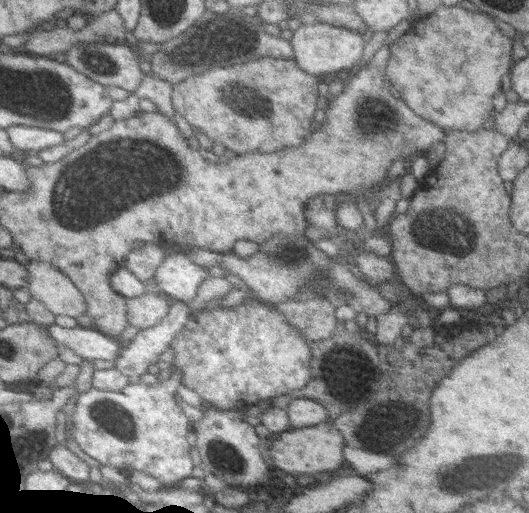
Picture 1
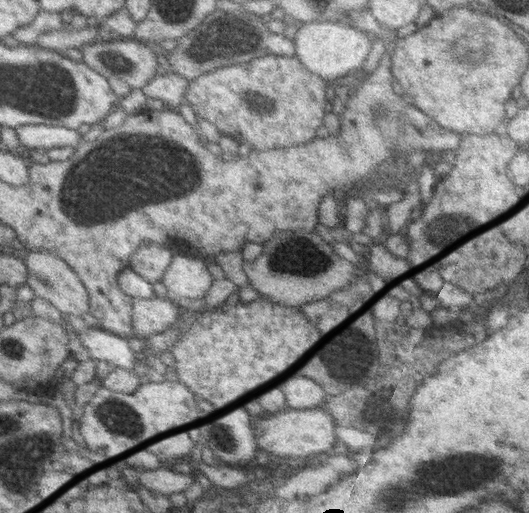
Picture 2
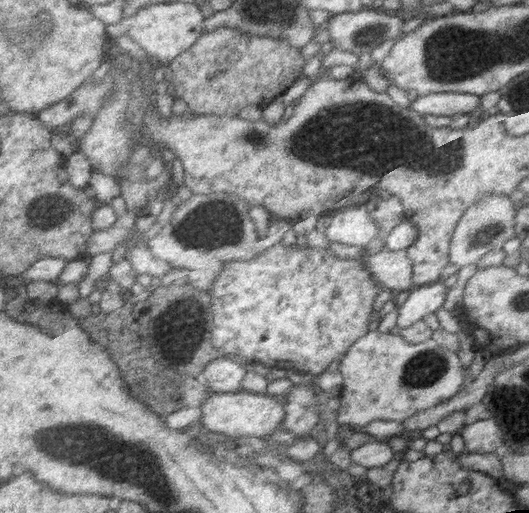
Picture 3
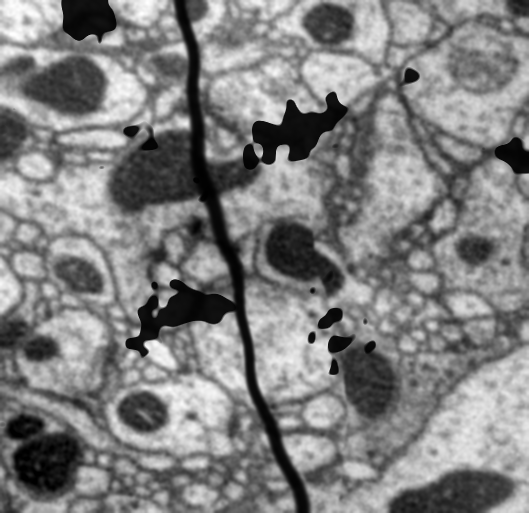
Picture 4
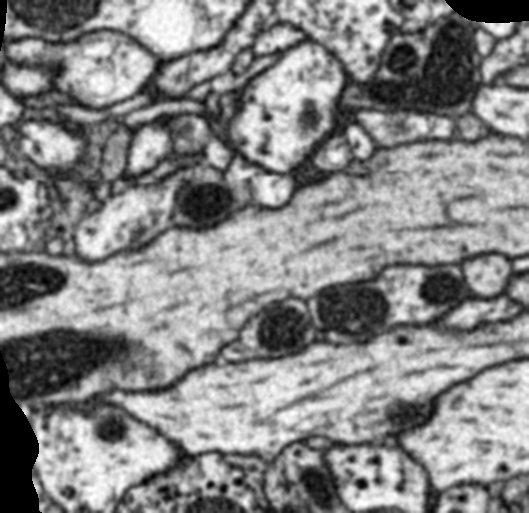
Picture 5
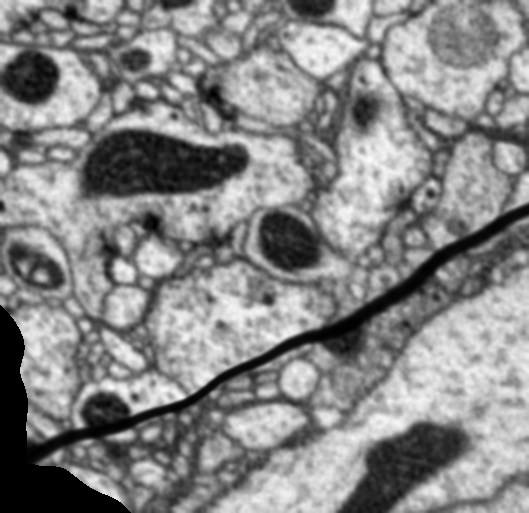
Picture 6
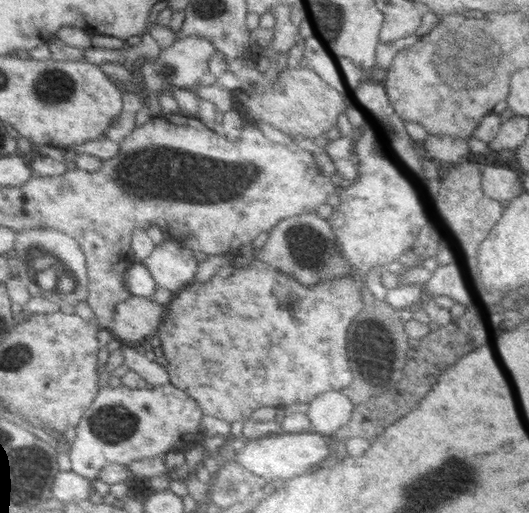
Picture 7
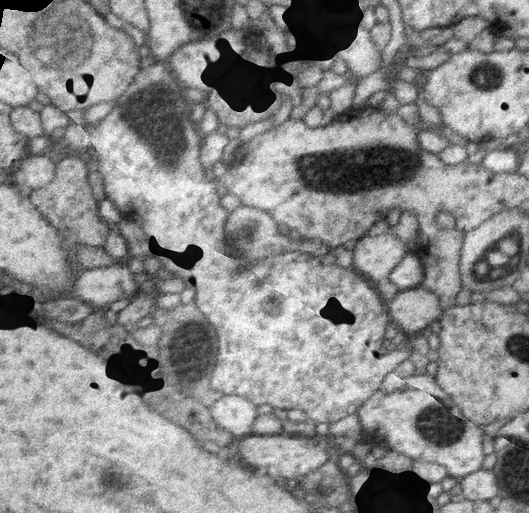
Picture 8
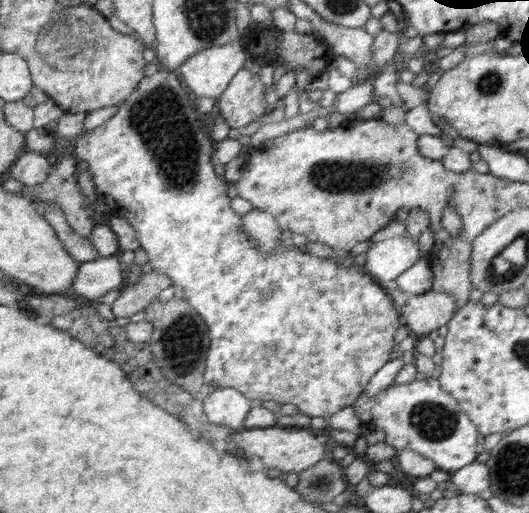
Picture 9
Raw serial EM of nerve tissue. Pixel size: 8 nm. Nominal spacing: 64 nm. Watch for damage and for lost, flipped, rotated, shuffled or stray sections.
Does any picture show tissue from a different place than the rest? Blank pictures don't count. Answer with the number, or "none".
5

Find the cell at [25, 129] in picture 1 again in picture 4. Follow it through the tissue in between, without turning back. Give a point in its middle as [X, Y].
[105, 138]

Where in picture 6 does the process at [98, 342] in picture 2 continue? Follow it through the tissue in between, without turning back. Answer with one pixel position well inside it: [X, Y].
[111, 342]

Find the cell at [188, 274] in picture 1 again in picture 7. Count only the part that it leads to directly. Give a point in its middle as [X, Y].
[171, 266]

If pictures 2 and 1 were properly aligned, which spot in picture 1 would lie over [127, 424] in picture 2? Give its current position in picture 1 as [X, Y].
[116, 422]

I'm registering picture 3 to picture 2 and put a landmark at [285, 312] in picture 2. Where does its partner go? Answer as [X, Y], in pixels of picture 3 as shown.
[251, 268]

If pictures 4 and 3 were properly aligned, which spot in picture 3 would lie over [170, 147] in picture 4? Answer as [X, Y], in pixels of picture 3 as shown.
[369, 118]

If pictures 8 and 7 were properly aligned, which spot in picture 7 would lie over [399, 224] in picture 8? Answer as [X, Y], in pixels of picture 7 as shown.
[145, 232]

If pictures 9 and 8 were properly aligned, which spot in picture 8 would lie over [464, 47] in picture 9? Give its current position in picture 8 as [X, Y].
[456, 42]

